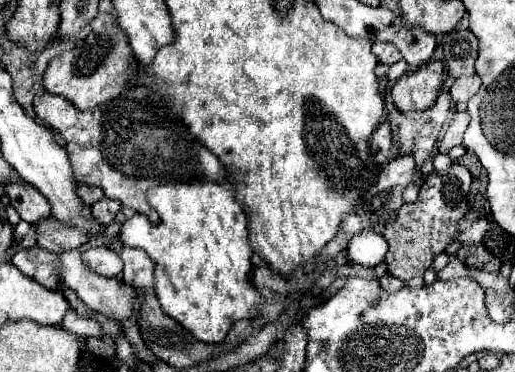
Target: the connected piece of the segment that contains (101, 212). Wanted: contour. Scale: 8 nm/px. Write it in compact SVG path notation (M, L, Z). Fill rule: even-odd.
M103 197L95 205L91 205L93 217L103 225L109 225L115 219L115 215L119 213L119 209L121 209L121 203L115 199L109 199L109 197Z

